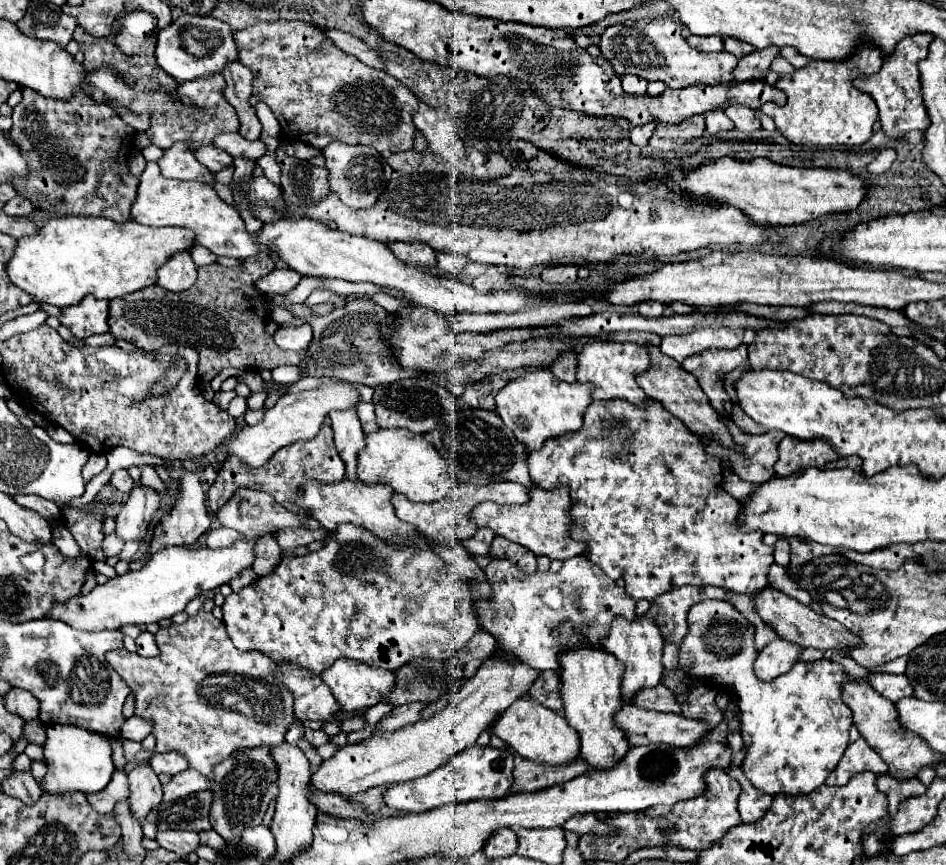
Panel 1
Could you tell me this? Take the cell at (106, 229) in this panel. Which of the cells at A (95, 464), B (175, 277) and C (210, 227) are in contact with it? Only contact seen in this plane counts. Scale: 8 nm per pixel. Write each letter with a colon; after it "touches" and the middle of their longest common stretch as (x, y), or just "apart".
A: apart
B: touches (167, 262)
C: touches (167, 226)

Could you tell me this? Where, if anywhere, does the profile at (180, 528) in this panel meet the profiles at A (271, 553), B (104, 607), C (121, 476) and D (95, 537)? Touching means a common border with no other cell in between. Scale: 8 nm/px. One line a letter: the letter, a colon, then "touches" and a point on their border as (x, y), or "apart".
A: apart
B: touches (161, 550)
C: apart
D: apart

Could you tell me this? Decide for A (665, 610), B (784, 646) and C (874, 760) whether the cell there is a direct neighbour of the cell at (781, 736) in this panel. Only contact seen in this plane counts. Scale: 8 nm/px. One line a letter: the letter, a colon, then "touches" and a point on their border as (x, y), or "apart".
A: touches (695, 604)
B: touches (774, 677)
C: touches (837, 764)

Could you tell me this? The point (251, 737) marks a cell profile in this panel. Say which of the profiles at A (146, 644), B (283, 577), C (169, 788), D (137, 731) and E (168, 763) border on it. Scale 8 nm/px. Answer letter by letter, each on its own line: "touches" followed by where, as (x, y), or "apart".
A: touches (154, 655)
B: touches (245, 650)
C: touches (199, 772)
D: touches (145, 719)
E: touches (175, 751)

